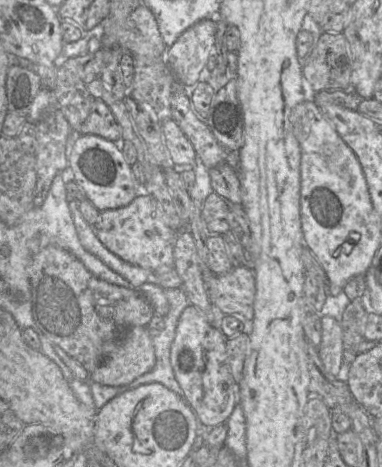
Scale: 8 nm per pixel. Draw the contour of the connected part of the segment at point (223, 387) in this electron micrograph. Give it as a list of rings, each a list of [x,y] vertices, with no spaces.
[[[189,303],[183,310],[171,345],[170,361],[175,378],[183,391],[183,399],[194,411],[200,426],[226,424],[234,407],[239,403],[239,384],[234,380],[229,368],[226,339],[219,327],[210,324],[193,304]]]

